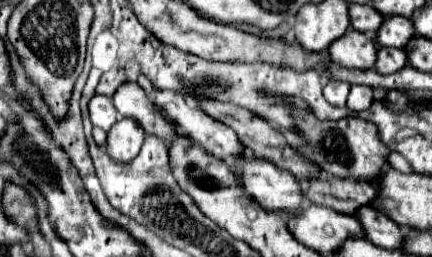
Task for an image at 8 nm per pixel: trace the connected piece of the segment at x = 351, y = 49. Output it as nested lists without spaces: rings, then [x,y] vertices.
[[[354,29],[346,31],[342,39],[336,39],[334,43],[330,43],[328,53],[330,53],[330,61],[342,67],[372,69],[376,61],[374,41]]]

